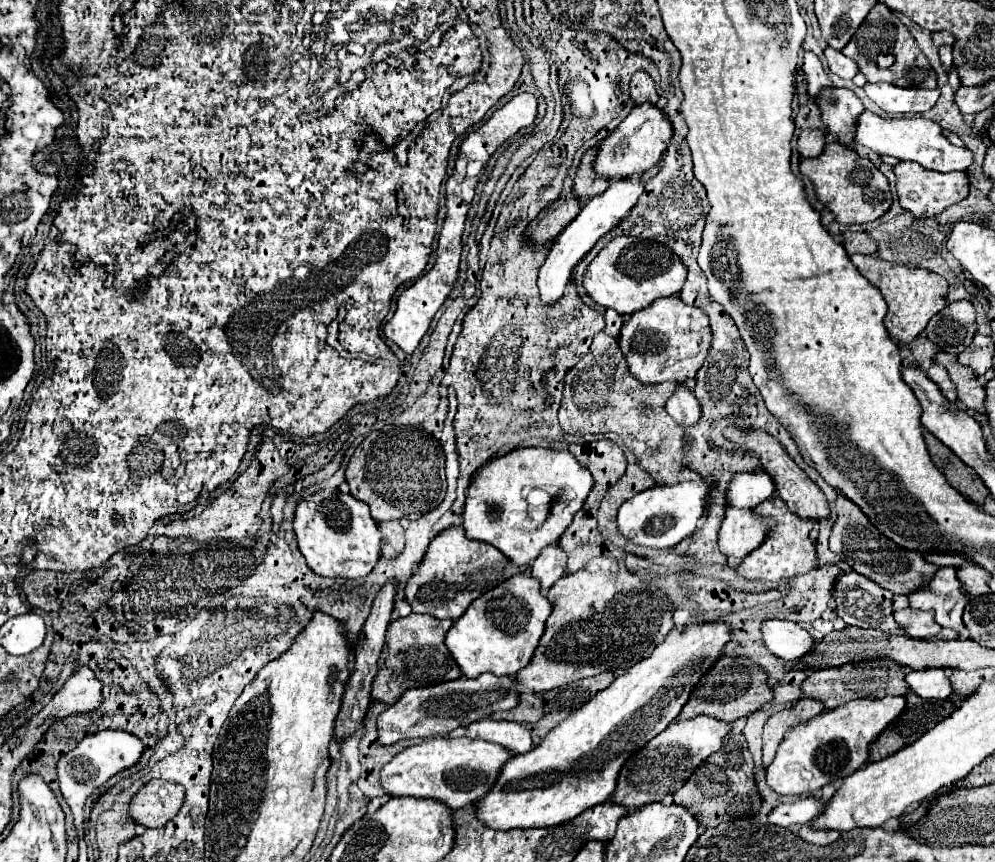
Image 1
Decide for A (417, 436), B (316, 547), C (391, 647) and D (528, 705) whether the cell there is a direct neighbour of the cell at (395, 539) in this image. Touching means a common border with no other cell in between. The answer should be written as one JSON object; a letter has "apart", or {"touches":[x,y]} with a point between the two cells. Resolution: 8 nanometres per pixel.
{"A":{"touches":[389,521]},"B":{"touches":[381,539]},"C":"apart","D":"apart"}

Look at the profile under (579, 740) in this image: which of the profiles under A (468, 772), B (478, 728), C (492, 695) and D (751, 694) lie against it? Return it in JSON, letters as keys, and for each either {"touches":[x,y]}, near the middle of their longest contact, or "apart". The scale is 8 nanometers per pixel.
{"A":{"touches":[495,779]},"B":{"touches":[526,752]},"C":"apart","D":{"touches":[696,686]}}

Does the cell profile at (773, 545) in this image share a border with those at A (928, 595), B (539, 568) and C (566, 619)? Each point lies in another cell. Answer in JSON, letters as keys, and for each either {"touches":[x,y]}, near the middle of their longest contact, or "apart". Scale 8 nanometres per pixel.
{"A":"apart","B":"apart","C":"apart"}

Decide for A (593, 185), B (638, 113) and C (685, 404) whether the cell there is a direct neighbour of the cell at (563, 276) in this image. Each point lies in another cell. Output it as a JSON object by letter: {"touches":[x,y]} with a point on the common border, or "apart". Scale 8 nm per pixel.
{"A":{"touches":[597,193]},"B":{"touches":[619,178]},"C":"apart"}

